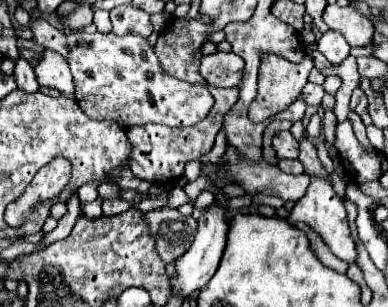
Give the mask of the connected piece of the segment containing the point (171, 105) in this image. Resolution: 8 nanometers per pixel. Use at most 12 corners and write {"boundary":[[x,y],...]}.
{"boundary":[[65,32],[33,40],[71,66],[75,100],[121,128],[193,126],[213,98],[175,96],[139,34]]}

